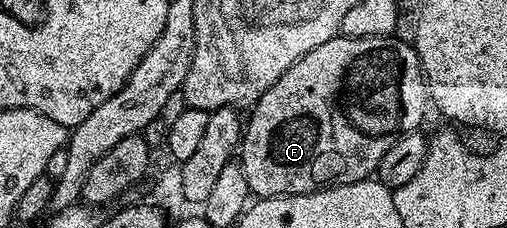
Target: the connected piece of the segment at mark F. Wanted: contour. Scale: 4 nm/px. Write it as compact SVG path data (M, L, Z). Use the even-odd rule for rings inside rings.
M338 34L331 37L327 42L323 42L323 46L315 46L315 50L303 54L303 58L292 64L279 78L279 82L275 82L257 99L256 104L252 105L239 145L239 163L243 174L247 174L250 193L257 198L302 196L308 192L318 192L321 188L331 188L335 184L350 184L370 179L376 173L383 154L387 154L387 150L395 146L397 139L405 132L416 132L422 127L421 119L425 116L425 104L427 108L427 81L425 73L421 70L421 59L417 56L416 47L410 41L399 40L394 35L351 38Z

